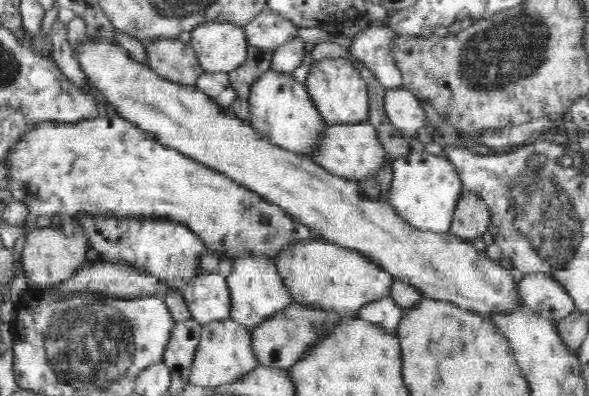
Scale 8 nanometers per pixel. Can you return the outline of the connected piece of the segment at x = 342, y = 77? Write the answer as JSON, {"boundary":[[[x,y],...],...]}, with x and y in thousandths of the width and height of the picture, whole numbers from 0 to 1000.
{"boundary":[[[553,149],[531,162],[516,215],[559,318],[623,306],[628,283],[623,212],[613,187],[593,157],[586,157],[586,149]]]}

